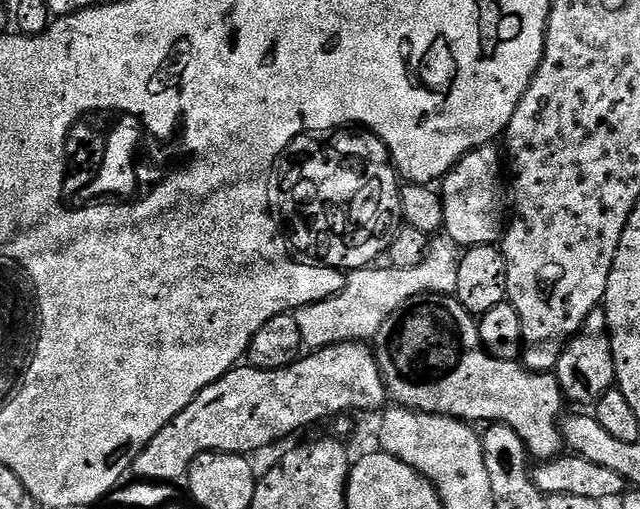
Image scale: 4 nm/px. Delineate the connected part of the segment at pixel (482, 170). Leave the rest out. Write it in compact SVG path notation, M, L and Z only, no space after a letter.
M487 146L472 150L441 181L444 232L459 249L465 250L485 244L497 245L504 235L502 215L508 212L507 201L506 204L502 201L504 156L496 149L497 147Z

